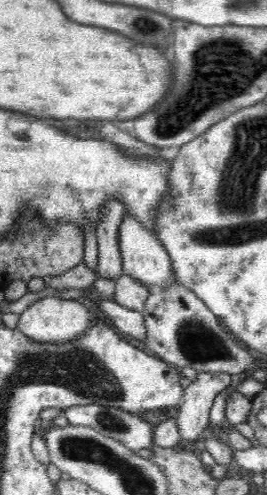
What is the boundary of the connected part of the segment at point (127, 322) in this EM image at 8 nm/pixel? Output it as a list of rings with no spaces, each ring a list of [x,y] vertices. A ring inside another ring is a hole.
[[[102,300],[98,306],[112,320],[113,326],[121,335],[127,333],[140,341],[145,339],[145,320],[143,320],[142,312],[123,307],[115,300]]]

